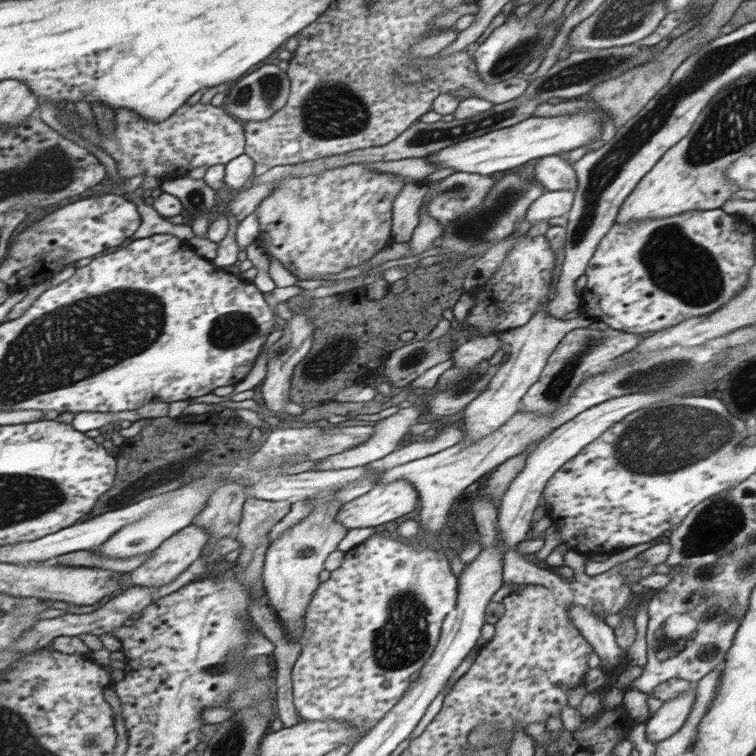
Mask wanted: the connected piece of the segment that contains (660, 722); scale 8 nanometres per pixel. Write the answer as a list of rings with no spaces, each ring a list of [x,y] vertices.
[[[692,682],[692,687],[688,691],[669,701],[663,701],[658,710],[645,722],[646,739],[650,744],[656,745],[668,739],[668,736],[679,732],[680,728],[685,726],[696,702],[696,684],[697,682]]]

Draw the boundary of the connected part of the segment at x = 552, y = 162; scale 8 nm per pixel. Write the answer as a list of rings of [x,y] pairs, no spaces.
[[[560,155],[544,156],[530,171],[534,178],[546,188],[546,191],[576,190],[578,181],[574,167]]]

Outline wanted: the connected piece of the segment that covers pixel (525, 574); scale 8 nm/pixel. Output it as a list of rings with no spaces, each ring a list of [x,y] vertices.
[[[516,547],[510,548],[504,554],[503,583],[498,592],[493,596],[492,601],[501,602],[512,592],[514,584],[534,584],[544,585],[546,588],[562,586],[566,579],[547,569],[540,568],[528,560],[522,554],[518,554]]]

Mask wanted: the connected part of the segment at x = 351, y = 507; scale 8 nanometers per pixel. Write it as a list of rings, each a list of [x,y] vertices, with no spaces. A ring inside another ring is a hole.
[[[404,479],[386,484],[376,484],[366,494],[344,503],[341,510],[338,510],[337,522],[342,523],[347,529],[376,527],[380,524],[387,527],[392,521],[412,512],[418,506],[418,497],[416,487]]]

